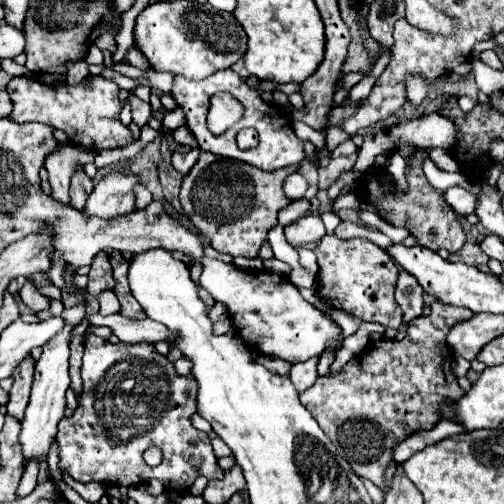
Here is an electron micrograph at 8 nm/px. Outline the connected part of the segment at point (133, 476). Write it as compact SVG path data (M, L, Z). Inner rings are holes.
M90 336L86 338L86 348L84 348L84 360L82 360L82 380L84 380L84 398L78 400L78 410L70 416L70 418L62 418L60 420L60 426L58 426L58 444L60 444L60 464L58 468L60 470L66 470L74 480L78 482L102 482L106 486L134 486L140 485L142 482L148 482L152 478L160 480L166 488L190 488L194 484L194 480L198 476L206 476L206 478L224 478L224 470L218 466L216 462L216 456L212 452L212 446L210 446L210 438L204 434L204 432L198 432L192 424L190 424L190 416L196 412L196 382L192 382L192 378L188 376L178 376L176 370L174 370L174 364L166 358L166 356L160 356L152 344L112 344L112 342L106 342L98 336ZM150 446L158 446L162 450L162 464L158 468L152 468L148 466L144 460L142 460L142 454L146 448Z

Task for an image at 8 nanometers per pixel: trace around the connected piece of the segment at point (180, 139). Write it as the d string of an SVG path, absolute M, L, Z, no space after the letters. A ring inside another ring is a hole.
M180 126L178 130L174 130L172 136L174 136L174 140L176 140L178 144L186 144L186 146L190 146L190 148L196 146L196 142L192 142L192 132L190 132L186 126Z

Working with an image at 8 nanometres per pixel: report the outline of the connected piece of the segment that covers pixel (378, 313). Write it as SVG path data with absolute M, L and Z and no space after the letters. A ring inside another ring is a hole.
M324 236L314 248L318 256L318 294L330 306L346 310L360 320L378 322L386 328L402 326L402 310L394 300L394 288L398 278L398 268L392 258L366 238L340 240L336 236Z

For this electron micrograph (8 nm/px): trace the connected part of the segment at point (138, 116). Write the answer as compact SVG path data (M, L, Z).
M132 98L132 121L141 128L147 124L150 116L152 116L150 104L148 102L142 102L138 98Z

